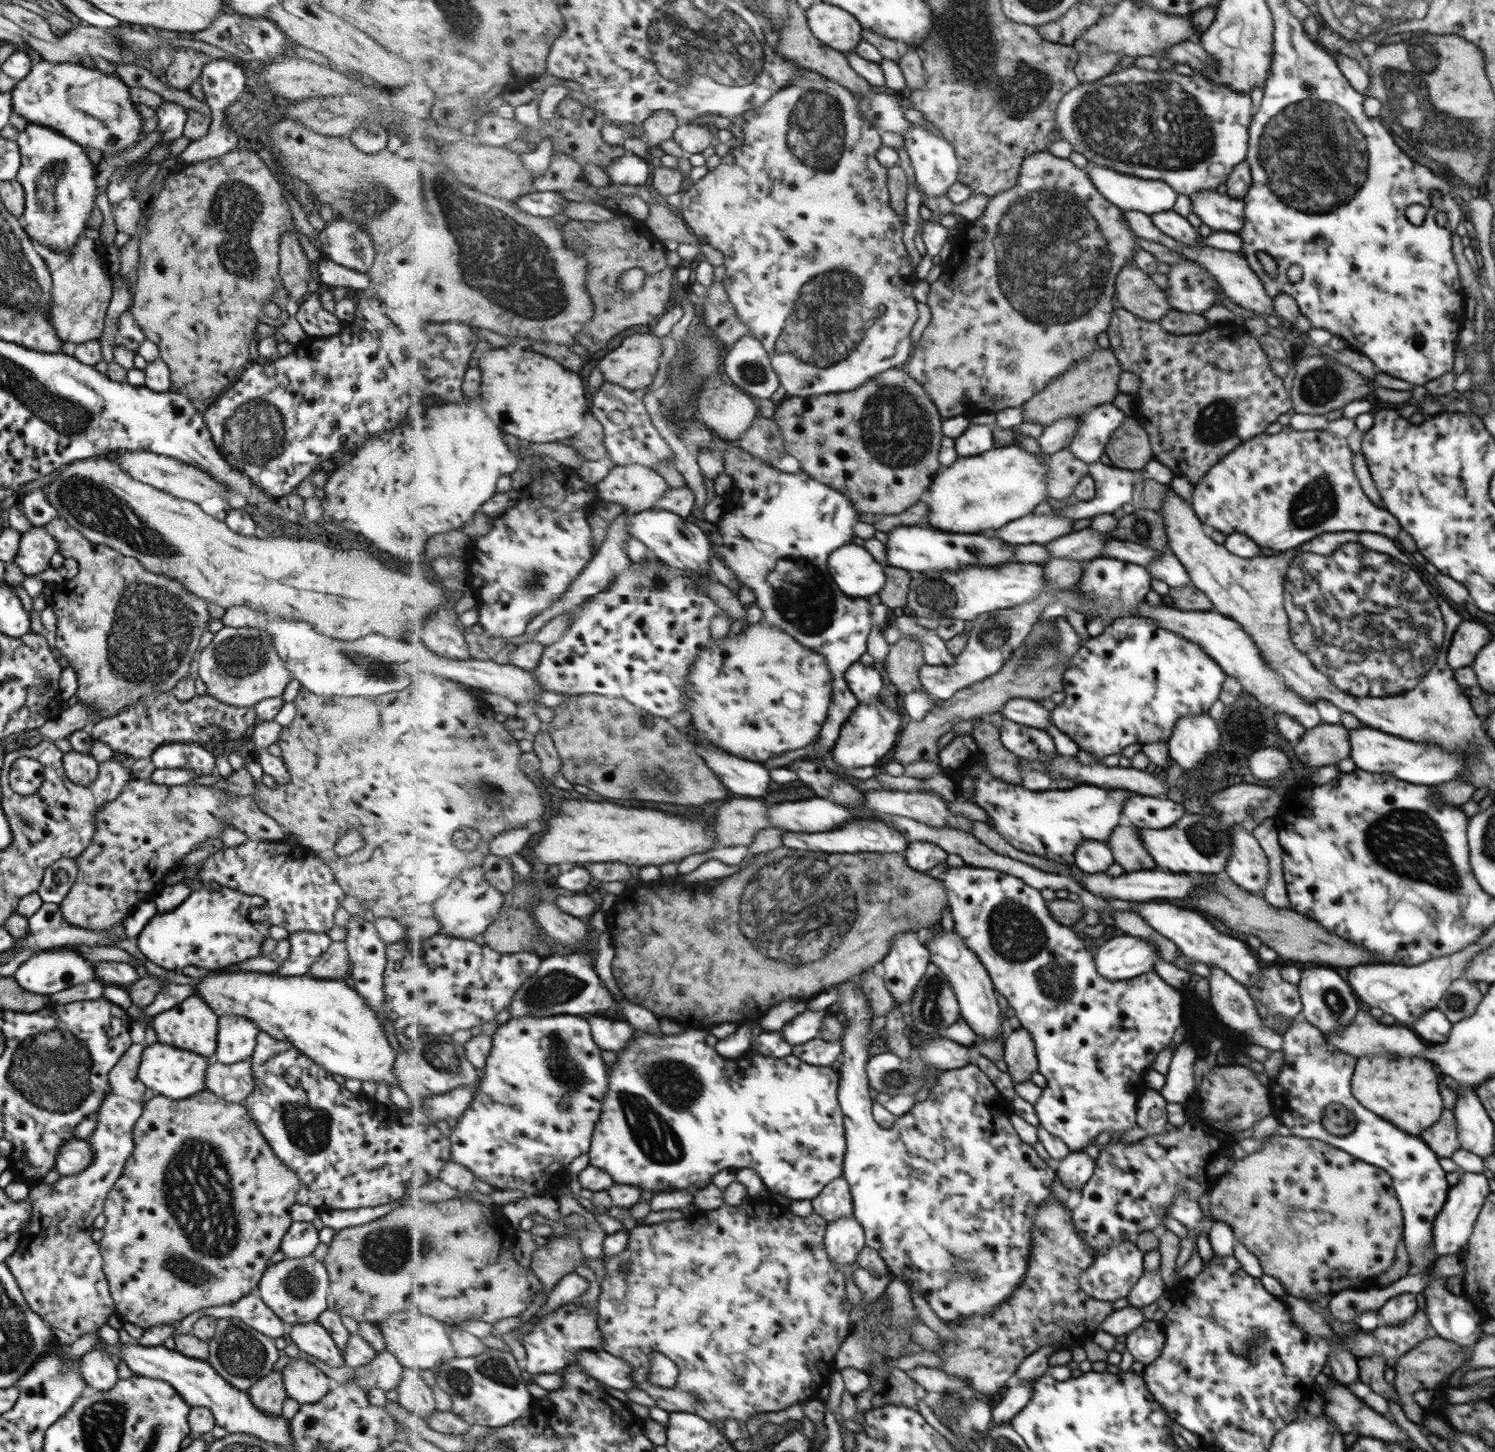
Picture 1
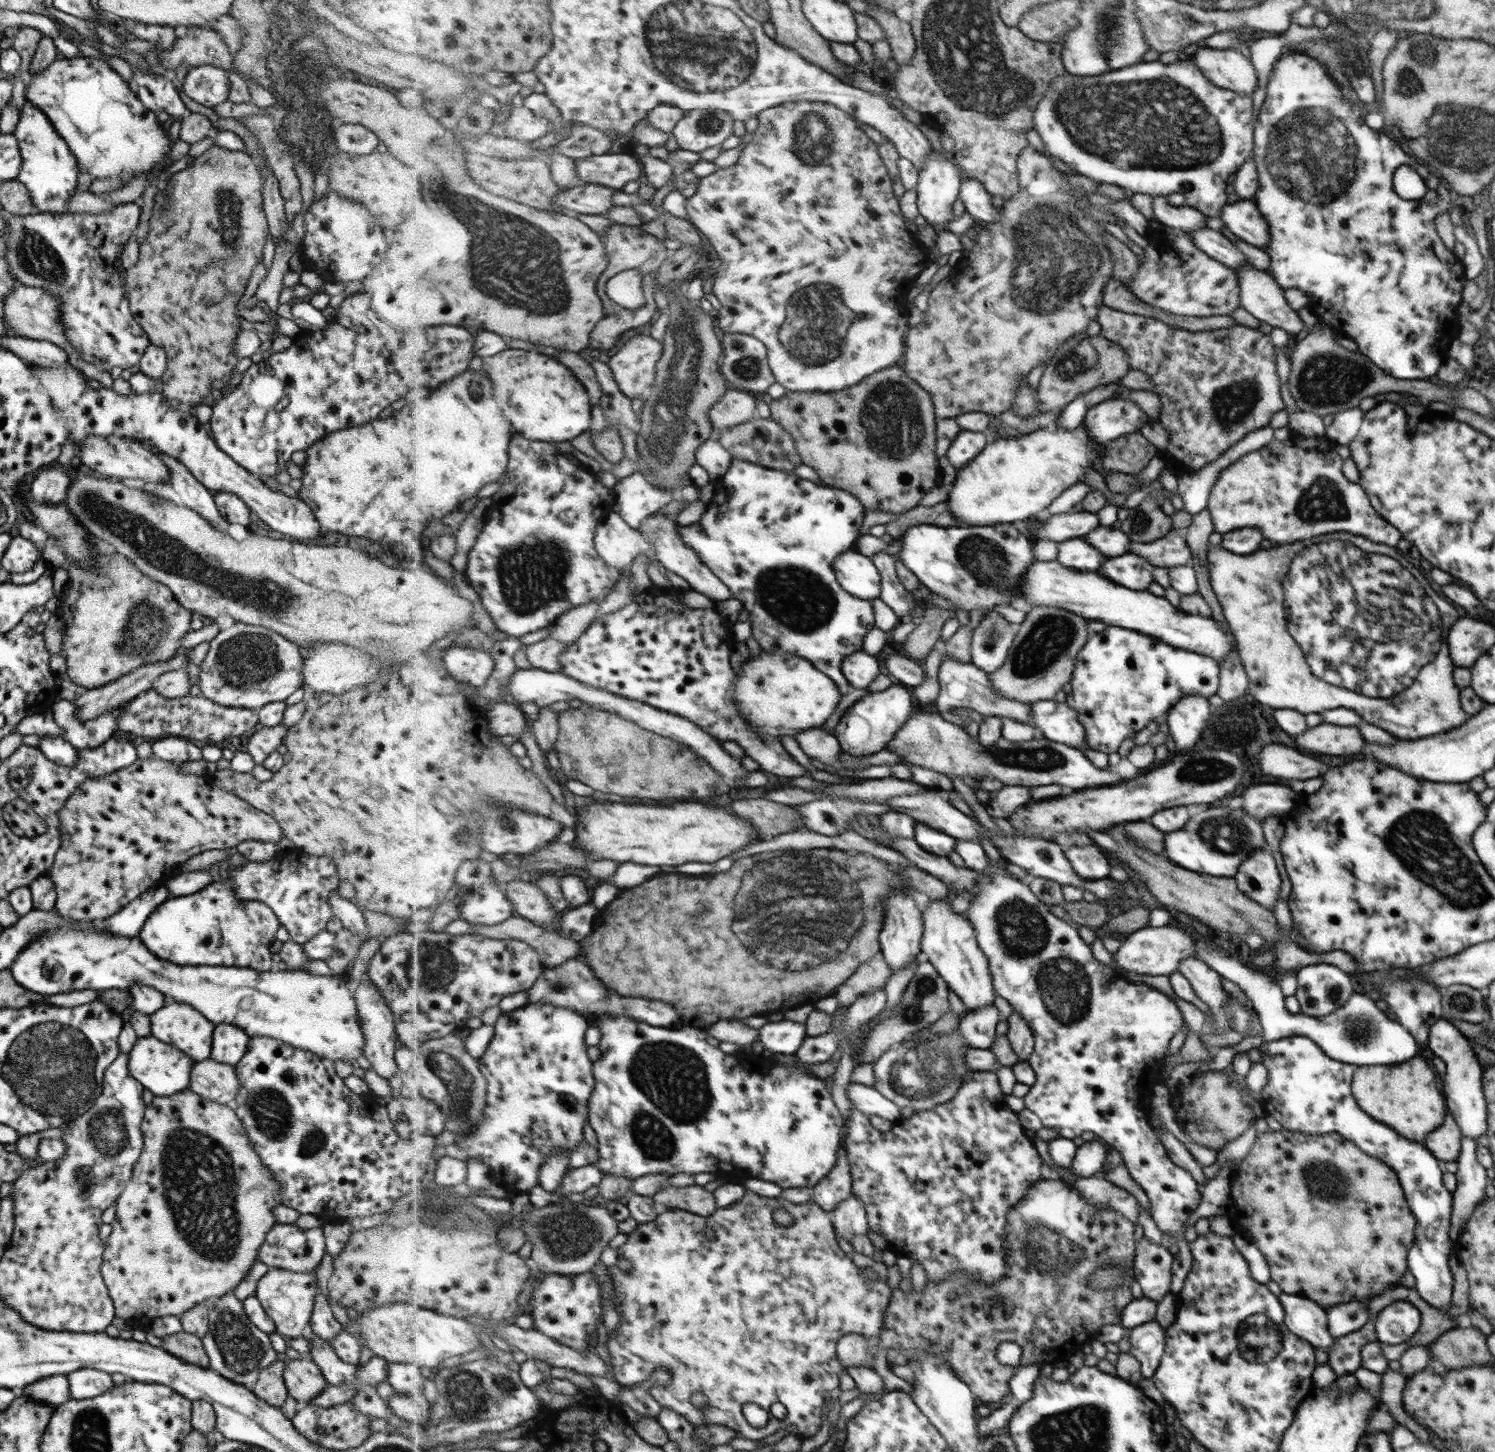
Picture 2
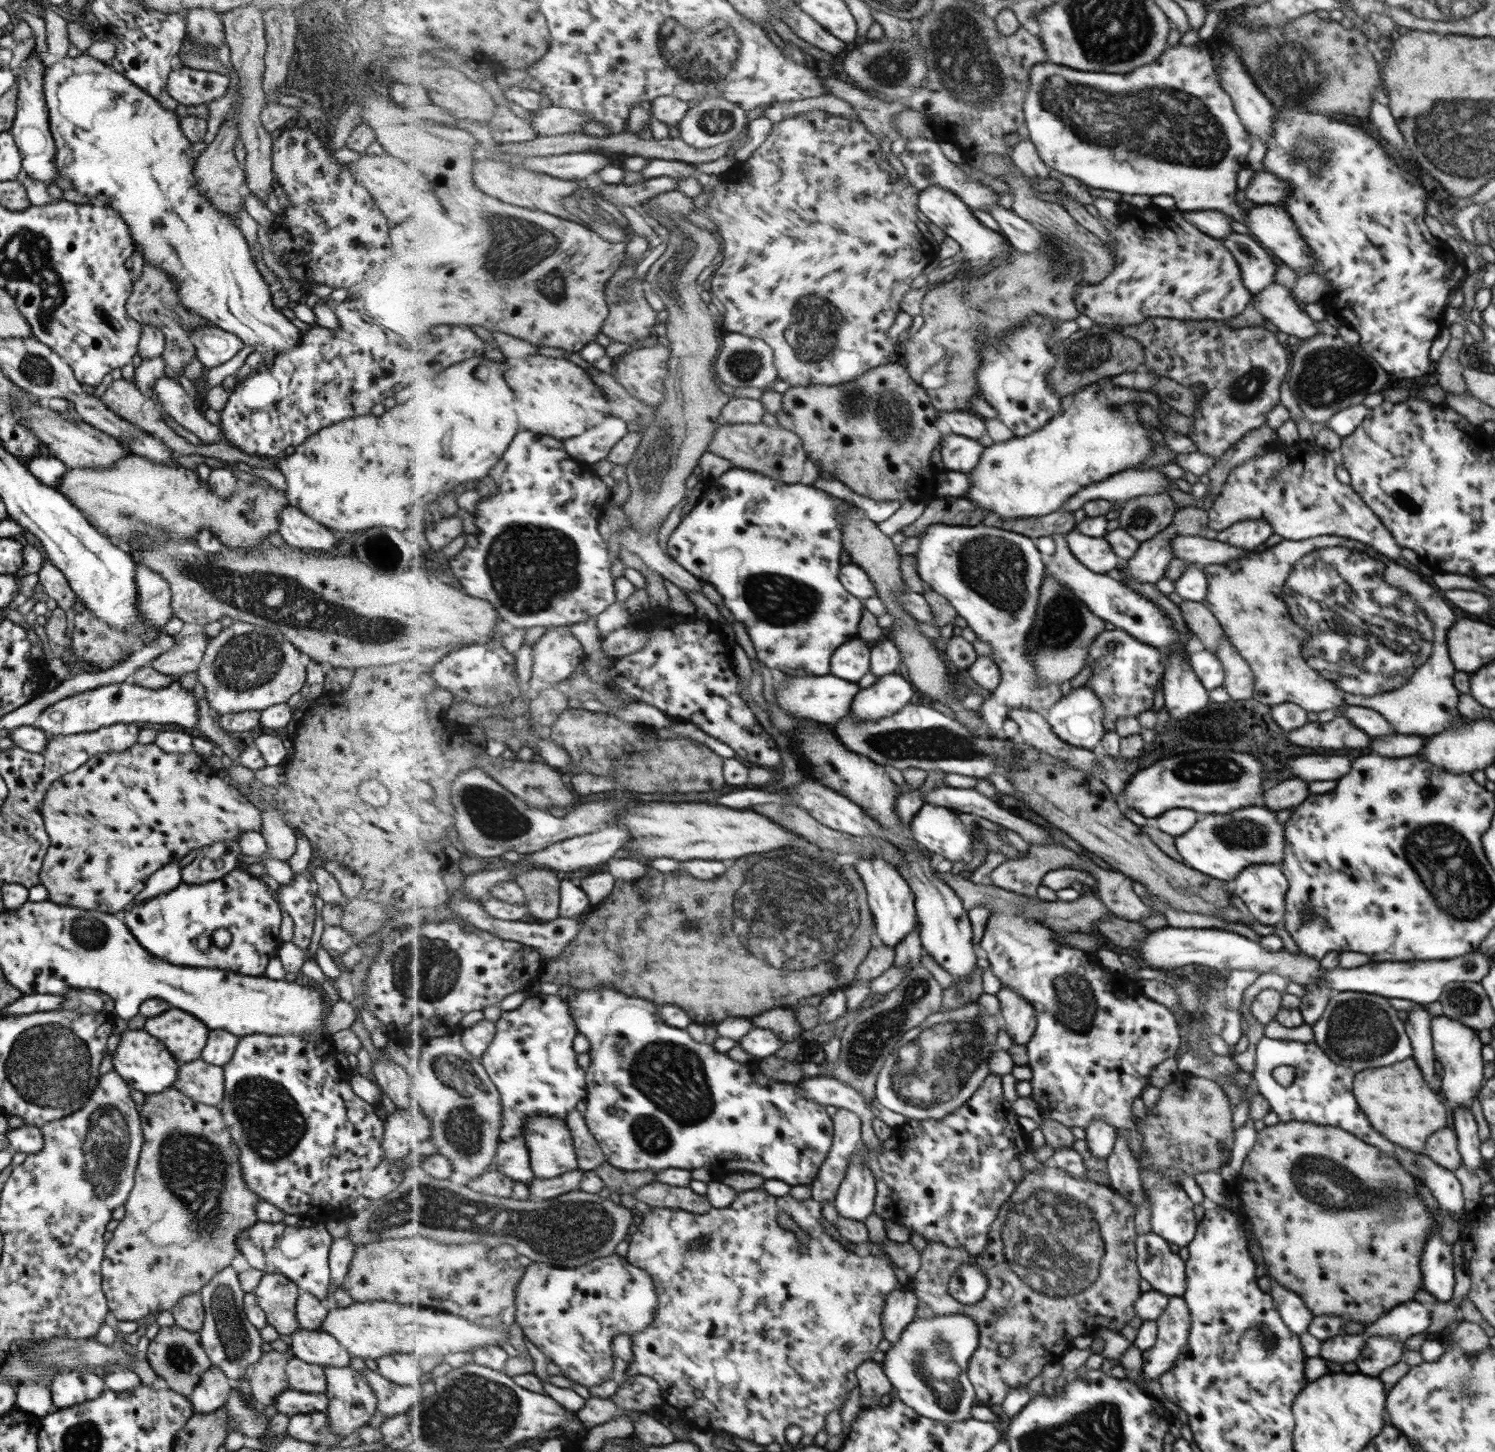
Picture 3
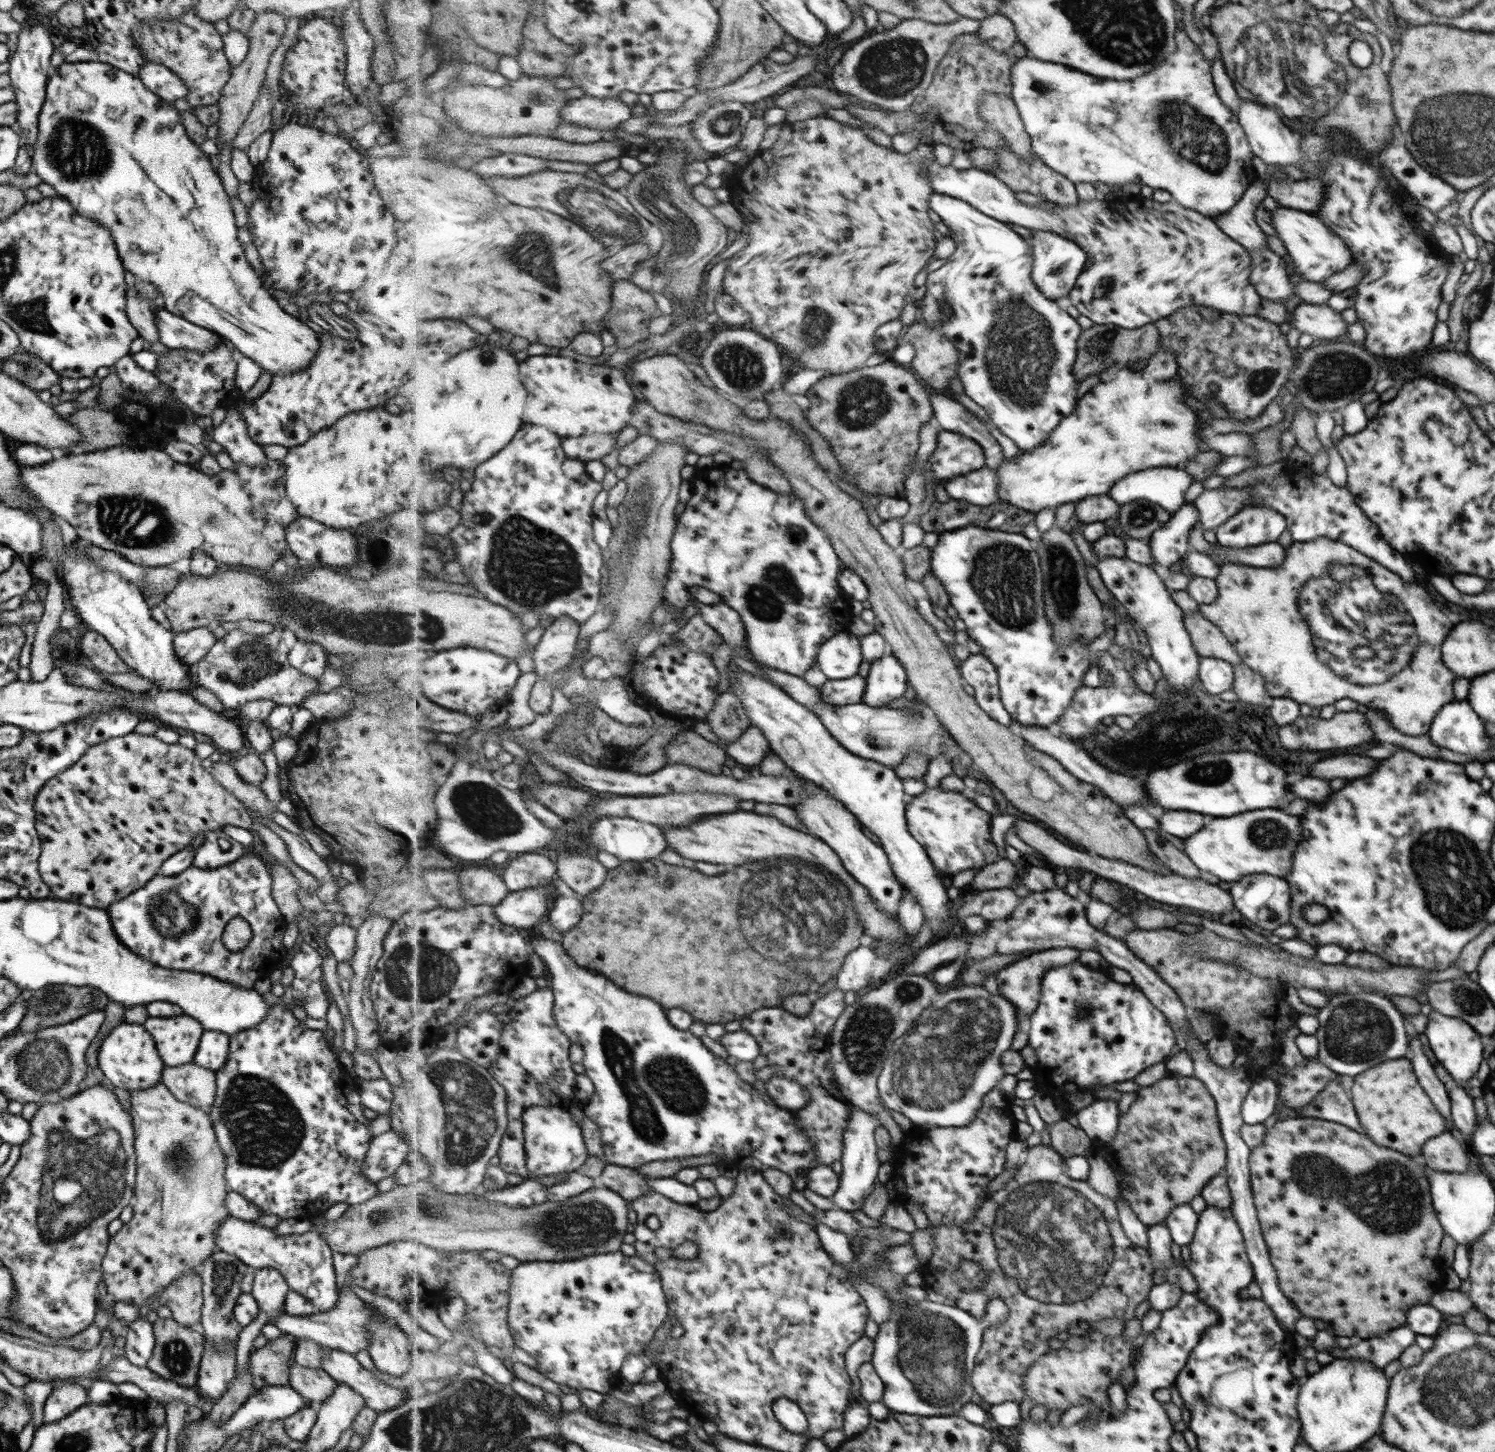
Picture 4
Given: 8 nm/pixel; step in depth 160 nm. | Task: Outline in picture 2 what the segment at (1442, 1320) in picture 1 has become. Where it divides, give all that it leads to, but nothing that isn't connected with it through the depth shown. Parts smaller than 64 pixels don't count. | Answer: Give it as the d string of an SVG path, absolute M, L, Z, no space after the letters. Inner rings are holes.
M1289 1036L1271 1042L1263 1041L1258 1046L1260 1063L1267 1071L1266 1084L1261 1089L1259 1101L1263 1117L1276 1120L1282 1129L1301 1132L1309 1136L1336 1133L1357 1145L1363 1152L1381 1160L1395 1172L1406 1203L1416 1223L1413 1241L1407 1252L1407 1270L1414 1278L1417 1294L1427 1304L1439 1310L1449 1310L1452 1297L1453 1275L1449 1270L1451 1243L1450 1212L1451 1195L1441 1184L1441 1170L1435 1156L1421 1142L1405 1140L1391 1128L1363 1114L1359 1110L1350 1088L1357 1067L1333 1060L1309 1038Z

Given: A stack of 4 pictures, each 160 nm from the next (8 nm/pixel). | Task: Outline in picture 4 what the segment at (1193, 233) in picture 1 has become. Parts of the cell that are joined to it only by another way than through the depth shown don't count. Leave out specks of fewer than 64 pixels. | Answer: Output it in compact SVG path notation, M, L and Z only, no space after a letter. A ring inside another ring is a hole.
M1267 248L1247 252L1250 255L1250 284L1260 297L1283 303L1294 294L1288 280L1289 269L1283 258Z

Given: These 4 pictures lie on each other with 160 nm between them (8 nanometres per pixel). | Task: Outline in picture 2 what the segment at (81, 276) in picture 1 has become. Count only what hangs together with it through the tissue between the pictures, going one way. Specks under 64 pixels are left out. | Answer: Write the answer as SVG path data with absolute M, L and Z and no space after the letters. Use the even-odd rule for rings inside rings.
M17 286L13 287L12 291L7 293L2 300L2 317L6 326L10 328L9 332L12 330L13 335L33 340L46 340L65 350L68 340L64 335L62 324L60 324L59 305L58 296L52 296L43 288Z

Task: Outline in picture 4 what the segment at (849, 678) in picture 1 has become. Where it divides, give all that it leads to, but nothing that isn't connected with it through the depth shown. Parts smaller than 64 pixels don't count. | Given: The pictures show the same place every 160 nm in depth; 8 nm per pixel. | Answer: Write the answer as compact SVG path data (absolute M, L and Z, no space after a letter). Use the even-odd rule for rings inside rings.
M845 631L823 644L818 667L827 680L843 680L857 675L863 660L861 638Z

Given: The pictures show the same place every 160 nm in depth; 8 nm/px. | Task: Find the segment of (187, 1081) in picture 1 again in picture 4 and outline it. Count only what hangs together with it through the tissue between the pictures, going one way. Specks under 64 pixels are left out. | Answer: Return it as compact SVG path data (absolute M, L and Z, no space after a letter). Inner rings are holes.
M126 1022L114 1026L101 1042L97 1053L97 1067L107 1084L127 1091L143 1090L156 1085L165 1068L156 1051L154 1040L144 1026Z

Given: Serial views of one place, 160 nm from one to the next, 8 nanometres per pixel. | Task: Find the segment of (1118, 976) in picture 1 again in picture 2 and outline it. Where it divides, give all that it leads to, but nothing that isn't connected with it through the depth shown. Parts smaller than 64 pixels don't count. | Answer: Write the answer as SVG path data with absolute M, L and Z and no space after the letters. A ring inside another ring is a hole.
M1146 925L1135 932L1128 933L1112 956L1115 960L1114 966L1119 967L1120 971L1147 974L1147 976L1169 976L1177 970L1184 958L1193 957L1195 951L1194 938L1187 931L1169 925L1159 927Z

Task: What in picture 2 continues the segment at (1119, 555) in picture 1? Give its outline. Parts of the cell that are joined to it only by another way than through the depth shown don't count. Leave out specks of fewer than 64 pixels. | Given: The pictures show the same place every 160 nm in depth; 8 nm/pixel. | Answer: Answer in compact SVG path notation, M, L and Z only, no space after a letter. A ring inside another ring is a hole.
M1174 531L1150 543L1130 541L1128 552L1147 559L1154 567L1188 565L1191 560L1182 533Z

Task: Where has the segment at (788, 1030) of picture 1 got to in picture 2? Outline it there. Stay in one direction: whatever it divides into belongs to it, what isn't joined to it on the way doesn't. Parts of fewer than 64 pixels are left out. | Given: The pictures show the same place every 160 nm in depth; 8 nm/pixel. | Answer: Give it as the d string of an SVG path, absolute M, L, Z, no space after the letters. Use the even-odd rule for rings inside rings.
M783 1020L759 1029L758 1041L771 1053L796 1054L808 1036L806 1023Z

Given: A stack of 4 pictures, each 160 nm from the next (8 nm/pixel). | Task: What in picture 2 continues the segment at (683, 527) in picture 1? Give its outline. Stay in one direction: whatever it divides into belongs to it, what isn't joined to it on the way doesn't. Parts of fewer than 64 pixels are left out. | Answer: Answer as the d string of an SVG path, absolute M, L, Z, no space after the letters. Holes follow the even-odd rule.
M665 514L654 515L646 518L640 530L645 536L650 538L650 541L656 546L656 558L663 564L665 568L675 574L681 576L691 589L705 595L709 599L714 600L729 600L734 594L727 586L705 563L696 550L689 548L680 536L678 530L681 528L675 519L667 519Z

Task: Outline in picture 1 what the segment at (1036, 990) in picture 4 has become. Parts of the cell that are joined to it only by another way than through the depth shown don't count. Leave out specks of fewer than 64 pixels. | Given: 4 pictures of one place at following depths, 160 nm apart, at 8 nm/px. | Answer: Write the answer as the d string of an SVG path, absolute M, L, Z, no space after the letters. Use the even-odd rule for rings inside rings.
M1021 1026L1008 1034L1004 1045L1003 1060L1013 1083L1029 1081L1030 1076L1039 1070L1034 1036Z

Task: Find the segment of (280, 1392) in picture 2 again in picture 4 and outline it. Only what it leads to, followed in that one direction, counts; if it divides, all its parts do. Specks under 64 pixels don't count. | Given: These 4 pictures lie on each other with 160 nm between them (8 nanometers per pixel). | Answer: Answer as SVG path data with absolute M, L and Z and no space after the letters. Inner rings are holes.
M288 1336L268 1340L248 1358L253 1389L266 1386L287 1386L287 1370L292 1362L294 1341Z

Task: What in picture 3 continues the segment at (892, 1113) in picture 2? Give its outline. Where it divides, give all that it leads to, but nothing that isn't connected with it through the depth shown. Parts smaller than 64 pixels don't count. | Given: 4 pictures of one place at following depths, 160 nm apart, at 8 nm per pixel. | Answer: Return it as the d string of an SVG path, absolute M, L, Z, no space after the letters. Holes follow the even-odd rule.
M831 1076L807 1077L797 1083L802 1092L811 1101L817 1101L821 1105L829 1105L845 1108L861 1116L863 1126L861 1126L861 1147L873 1153L880 1153L880 1140L874 1132L873 1119L877 1118L877 1113L871 1109L871 1102L867 1101L853 1086L847 1086L845 1082Z

